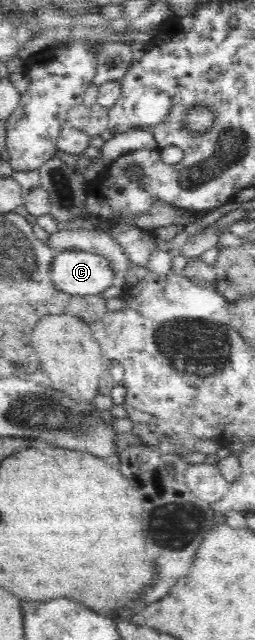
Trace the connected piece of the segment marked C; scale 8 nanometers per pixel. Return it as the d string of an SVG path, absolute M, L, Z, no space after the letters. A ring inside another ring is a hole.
M65 249L51 265L54 285L72 296L101 294L112 287L114 270L110 260L90 251Z

